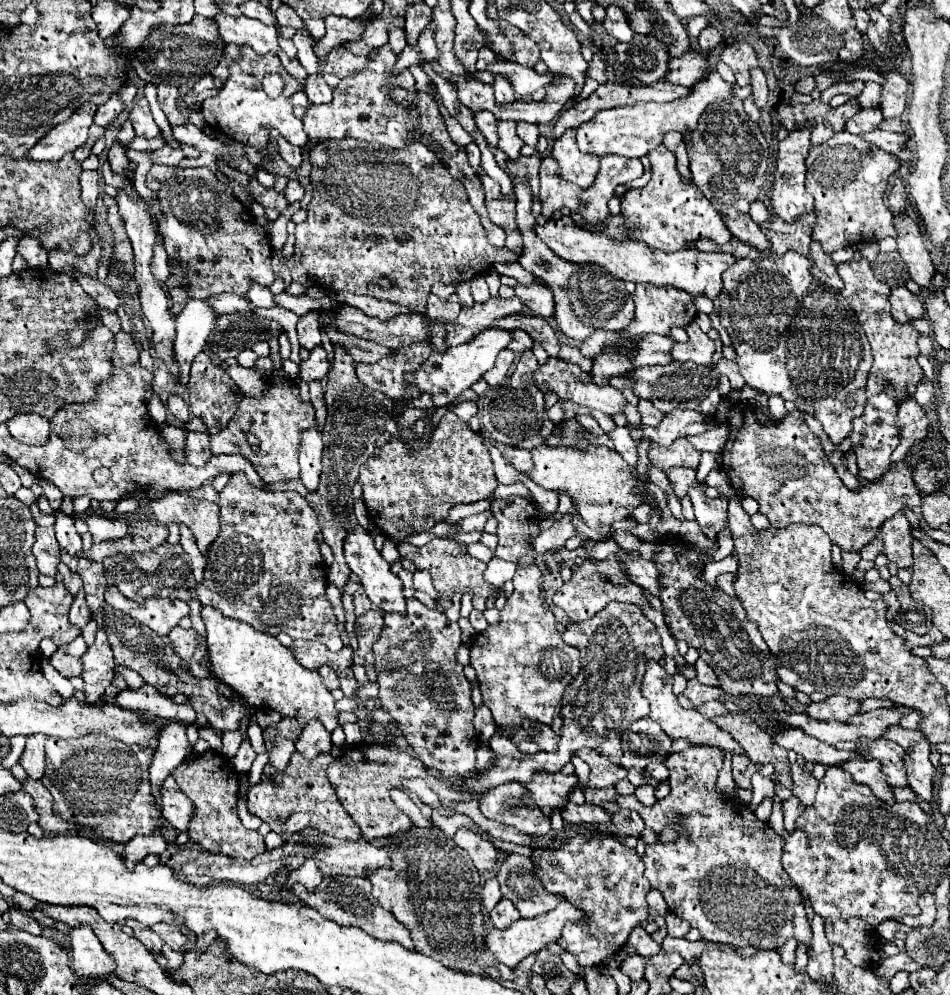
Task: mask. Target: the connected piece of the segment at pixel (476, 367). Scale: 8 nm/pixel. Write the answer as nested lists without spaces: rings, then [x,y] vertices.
[[[486,328],[480,334],[476,334],[470,342],[458,344],[448,348],[446,354],[438,354],[434,352],[420,368],[416,374],[408,374],[406,382],[408,384],[416,384],[420,388],[420,392],[428,392],[432,394],[434,406],[448,406],[452,404],[466,388],[470,388],[474,382],[478,382],[484,372],[488,372],[500,350],[504,350],[512,340],[512,332],[510,330],[502,330],[502,328]]]

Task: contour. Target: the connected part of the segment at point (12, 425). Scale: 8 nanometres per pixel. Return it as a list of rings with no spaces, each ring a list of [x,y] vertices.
[[[20,414],[6,422],[10,434],[22,444],[46,444],[50,420],[40,414]]]

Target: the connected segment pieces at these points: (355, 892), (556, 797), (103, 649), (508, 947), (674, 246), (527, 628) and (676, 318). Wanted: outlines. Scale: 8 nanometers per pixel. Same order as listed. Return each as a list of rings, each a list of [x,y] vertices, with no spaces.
[[[332,876],[332,878],[324,878],[324,884],[320,884],[314,892],[308,892],[302,884],[290,884],[288,890],[292,894],[296,894],[306,906],[318,910],[324,918],[334,920],[342,926],[358,926],[364,932],[368,932],[374,938],[380,940],[392,940],[392,942],[400,942],[402,946],[414,950],[412,940],[410,940],[410,932],[384,908],[378,906],[378,902],[372,898],[372,886],[368,884],[366,878],[350,878],[350,876]]]
[[[536,774],[532,782],[524,784],[530,794],[534,804],[544,812],[544,816],[552,816],[554,810],[564,808],[564,804],[570,802],[570,794],[574,790],[574,776],[564,776],[564,774]]]
[[[98,628],[96,642],[82,656],[82,664],[86,700],[88,704],[96,704],[114,678],[114,652],[108,644],[108,634],[104,628]]]
[[[560,902],[552,912],[546,912],[546,914],[540,914],[532,920],[528,918],[518,918],[516,922],[512,922],[508,928],[504,930],[498,930],[498,928],[492,928],[486,936],[486,942],[488,942],[488,948],[496,954],[498,962],[500,964],[506,964],[508,968],[516,968],[516,964],[524,958],[528,958],[530,954],[536,954],[540,952],[542,948],[546,948],[548,944],[552,942],[558,942],[560,940],[560,932],[564,928],[564,924],[584,924],[584,912],[580,912],[574,904],[568,904],[568,902]]]
[[[660,144],[652,152],[648,152],[652,164],[652,178],[644,188],[628,190],[622,196],[622,218],[626,226],[626,234],[632,240],[646,242],[664,252],[694,248],[698,238],[708,238],[718,246],[730,242],[730,232],[722,220],[722,216],[710,206],[710,202],[702,196],[702,192],[692,184],[684,182],[678,168],[676,156]]]
[[[536,564],[518,568],[512,582],[516,590],[506,600],[500,622],[480,632],[470,648],[470,666],[476,670],[484,704],[490,708],[494,724],[506,730],[522,726],[526,718],[552,724],[554,716],[560,714],[564,688],[580,672],[580,652],[564,644],[562,632],[556,628],[556,618],[548,608],[542,572]]]
[[[636,284],[632,300],[636,304],[636,314],[634,314],[634,320],[622,330],[624,334],[622,342],[632,342],[634,336],[646,336],[646,334],[670,336],[672,326],[686,326],[698,314],[694,298],[688,292],[680,292],[680,288],[672,288],[672,286],[656,288],[654,284]]]

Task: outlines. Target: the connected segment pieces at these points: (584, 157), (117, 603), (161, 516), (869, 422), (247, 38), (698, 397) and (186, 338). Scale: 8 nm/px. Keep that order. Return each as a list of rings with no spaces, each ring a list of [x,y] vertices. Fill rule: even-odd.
[[[566,130],[552,146],[552,156],[560,164],[560,176],[568,182],[574,182],[580,188],[594,184],[598,172],[598,158],[578,150],[576,130]]]
[[[108,586],[104,592],[106,604],[122,610],[124,614],[132,616],[140,624],[152,628],[156,634],[166,636],[180,618],[188,616],[188,604],[178,598],[148,598],[146,606],[138,606],[126,600],[124,594],[116,586]]]
[[[172,492],[160,500],[150,500],[146,512],[156,524],[186,524],[192,528],[196,544],[206,554],[210,542],[218,536],[218,506],[208,500],[198,500],[188,494]]]
[[[880,394],[880,396],[874,396],[872,400],[868,400],[866,410],[860,418],[852,420],[854,430],[850,434],[850,440],[852,440],[852,448],[856,452],[856,458],[858,458],[860,478],[864,478],[866,482],[878,480],[892,466],[890,456],[896,450],[896,446],[900,444],[900,430],[896,426],[896,418],[898,418],[896,408],[898,408],[896,402],[892,402],[886,394]]]
[[[218,14],[214,20],[218,22],[220,36],[226,44],[234,42],[240,46],[250,46],[258,54],[278,52],[278,28],[276,26],[266,26],[246,16],[234,18],[228,14]]]
[[[672,362],[668,366],[646,366],[636,368],[632,372],[634,376],[634,392],[640,398],[648,398],[654,402],[654,406],[662,412],[670,412],[672,408],[690,408],[696,410],[706,394],[718,386],[720,374],[716,368],[698,366],[692,362]]]
[[[190,300],[186,308],[178,314],[174,352],[180,366],[180,376],[178,376],[180,384],[188,382],[190,364],[194,356],[206,346],[216,320],[218,314],[214,312],[214,308],[202,300]]]

